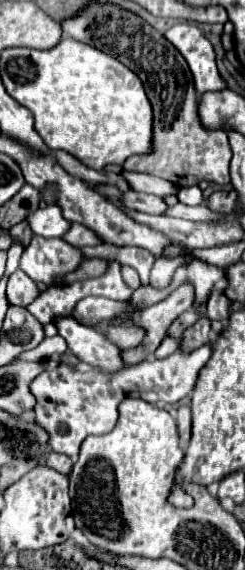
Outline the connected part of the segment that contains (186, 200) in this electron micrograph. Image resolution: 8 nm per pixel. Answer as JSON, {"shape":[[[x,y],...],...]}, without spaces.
{"shape":[[[199,186],[179,188],[177,198],[179,198],[179,202],[183,202],[183,204],[191,204],[191,206],[195,206],[195,204],[203,204],[203,200],[205,200],[205,198],[203,198],[203,192],[201,192]]]}

